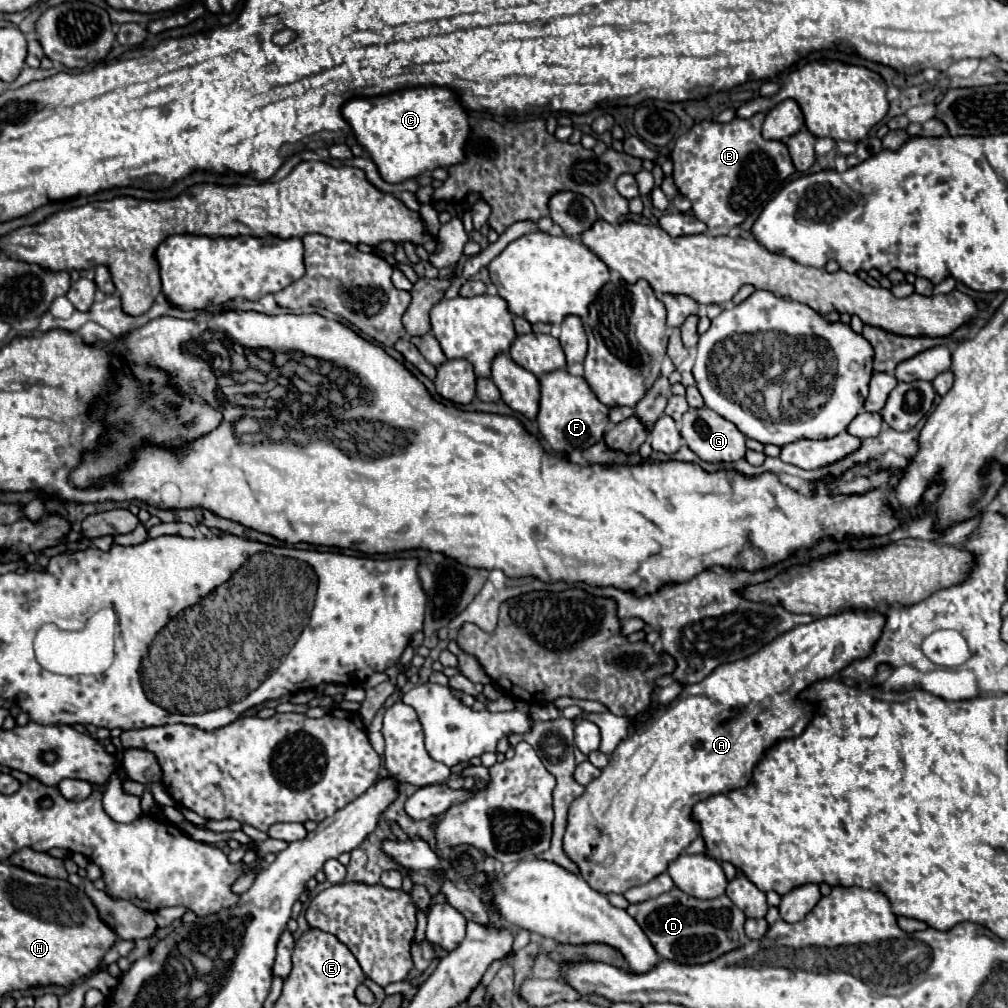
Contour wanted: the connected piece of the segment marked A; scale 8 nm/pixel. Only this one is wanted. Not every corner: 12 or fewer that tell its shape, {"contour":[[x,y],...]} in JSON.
{"contour":[[843,610],[685,686],[569,808],[563,846],[623,894],[799,736],[799,694],[871,656]]}

